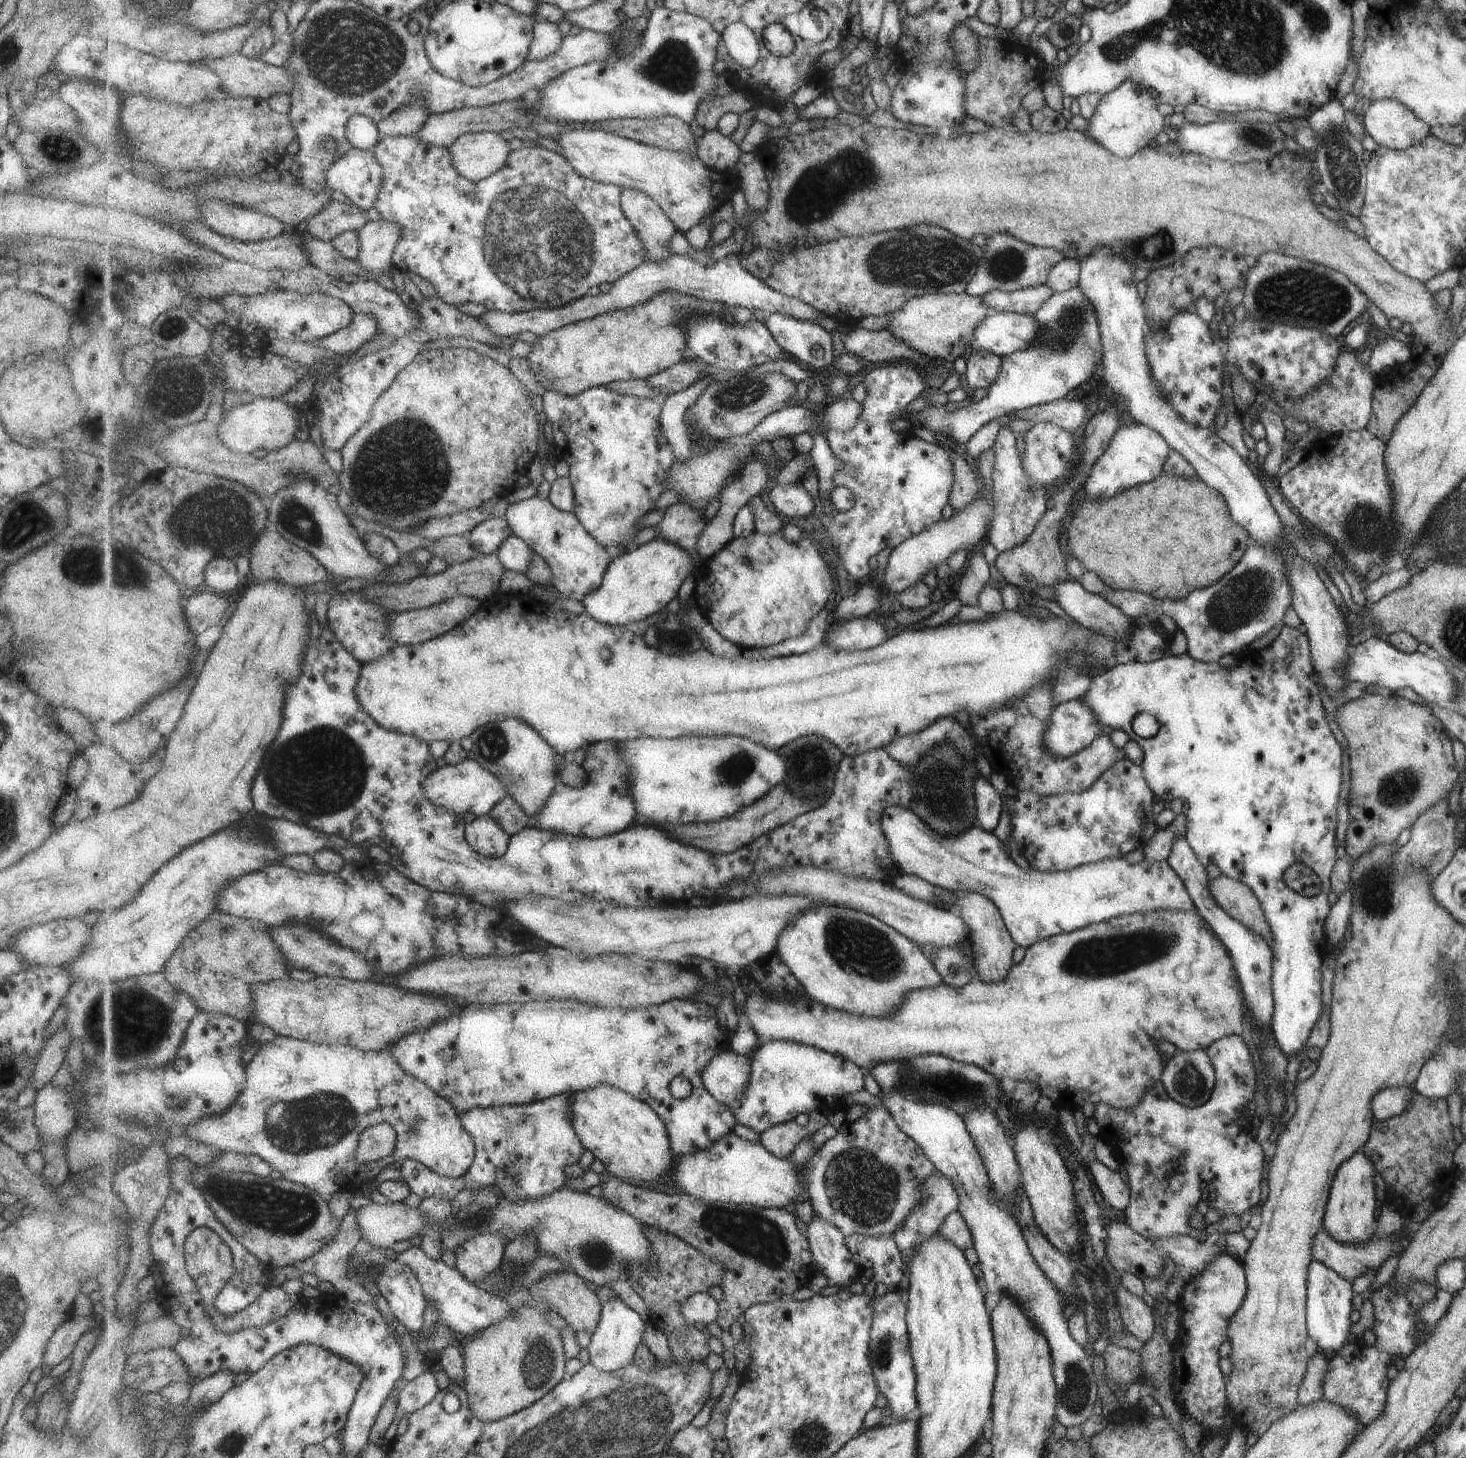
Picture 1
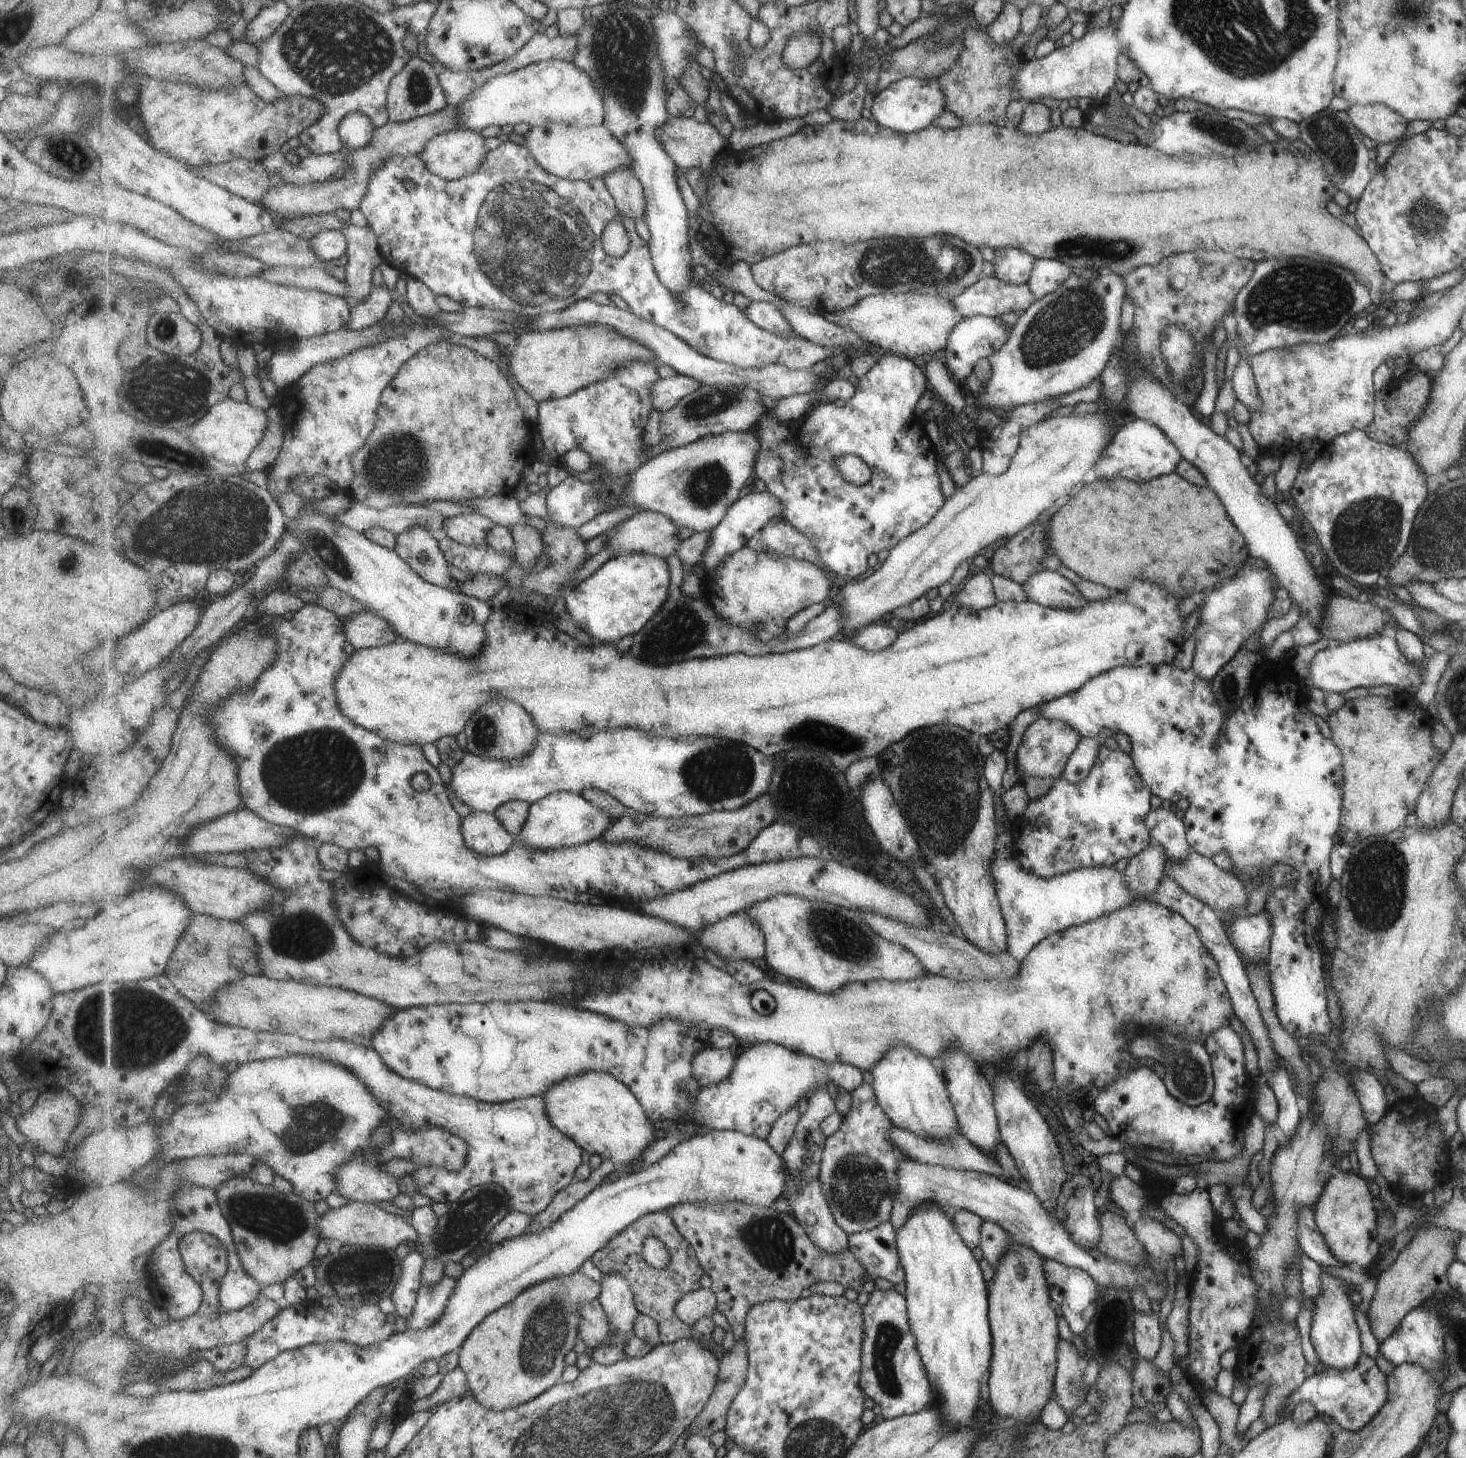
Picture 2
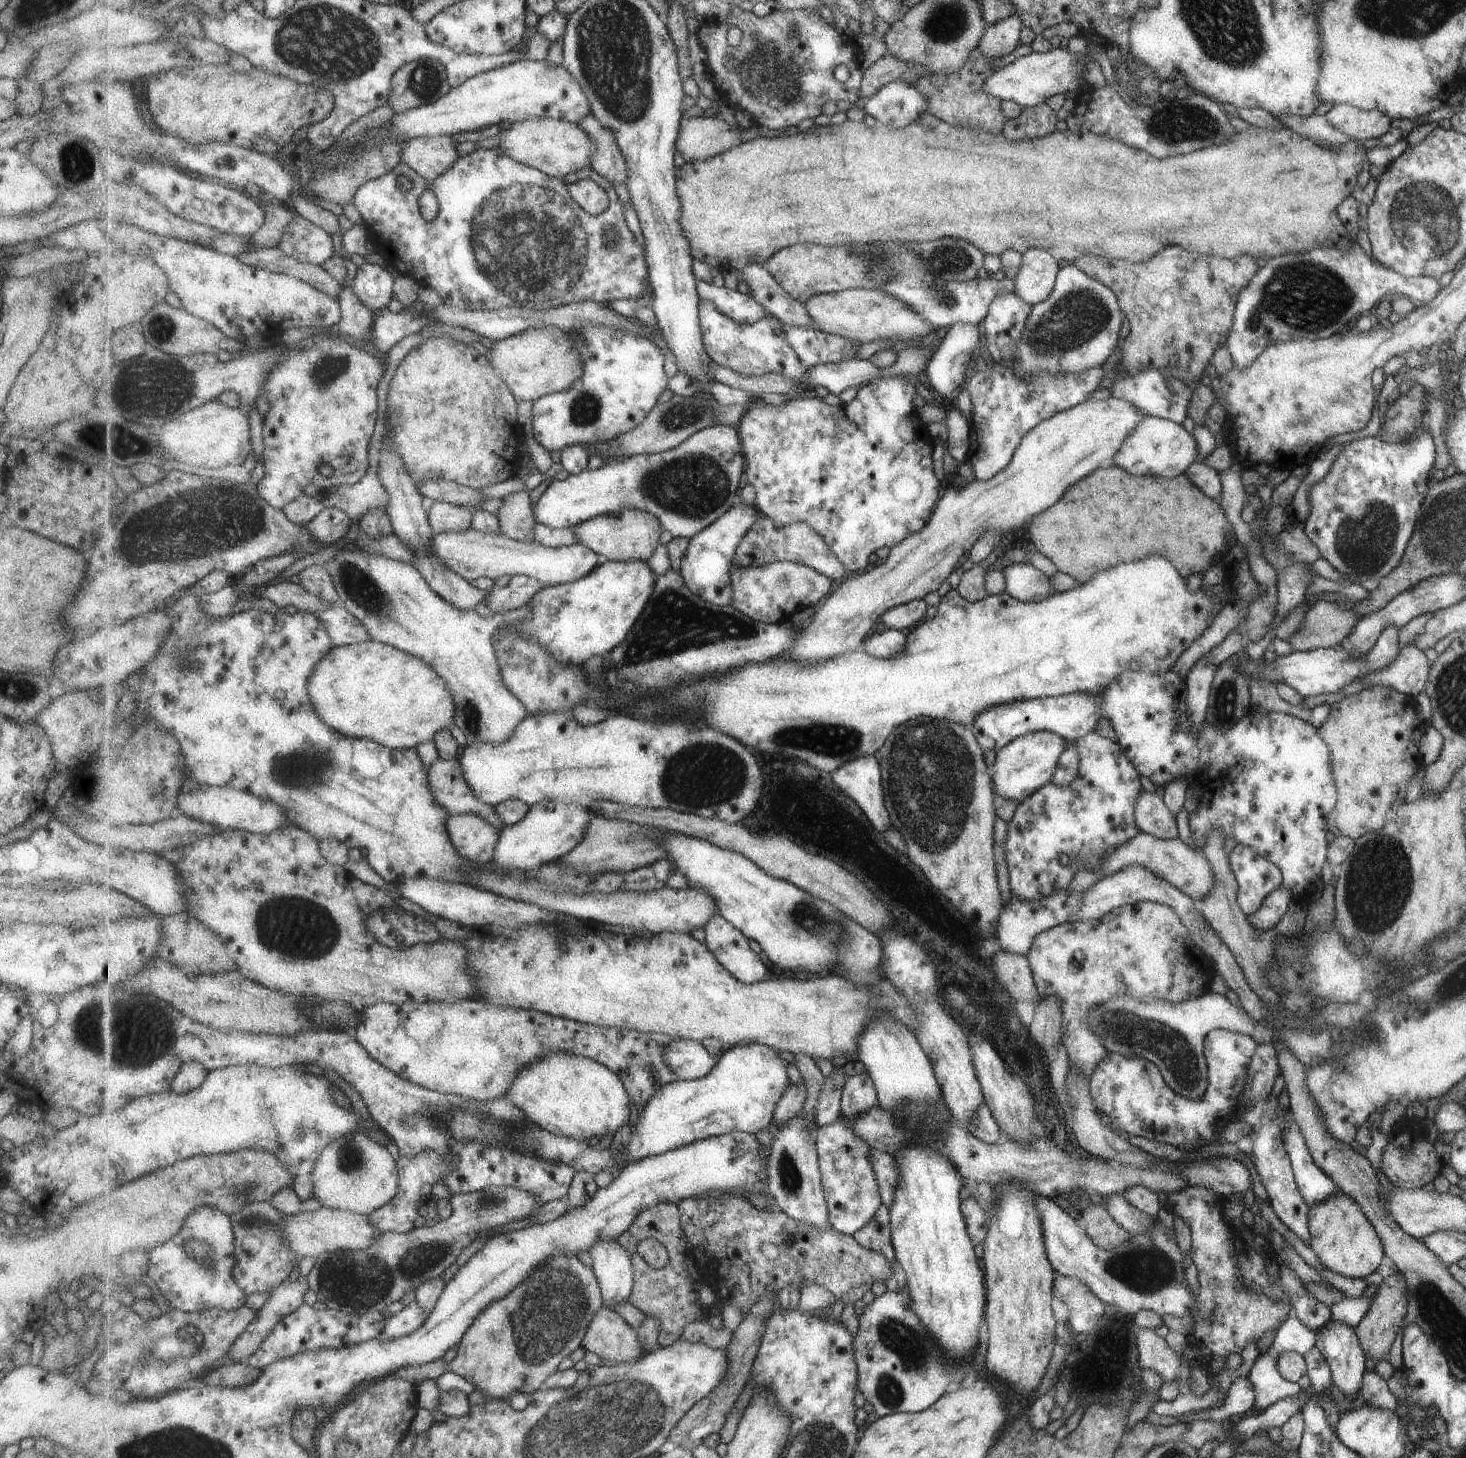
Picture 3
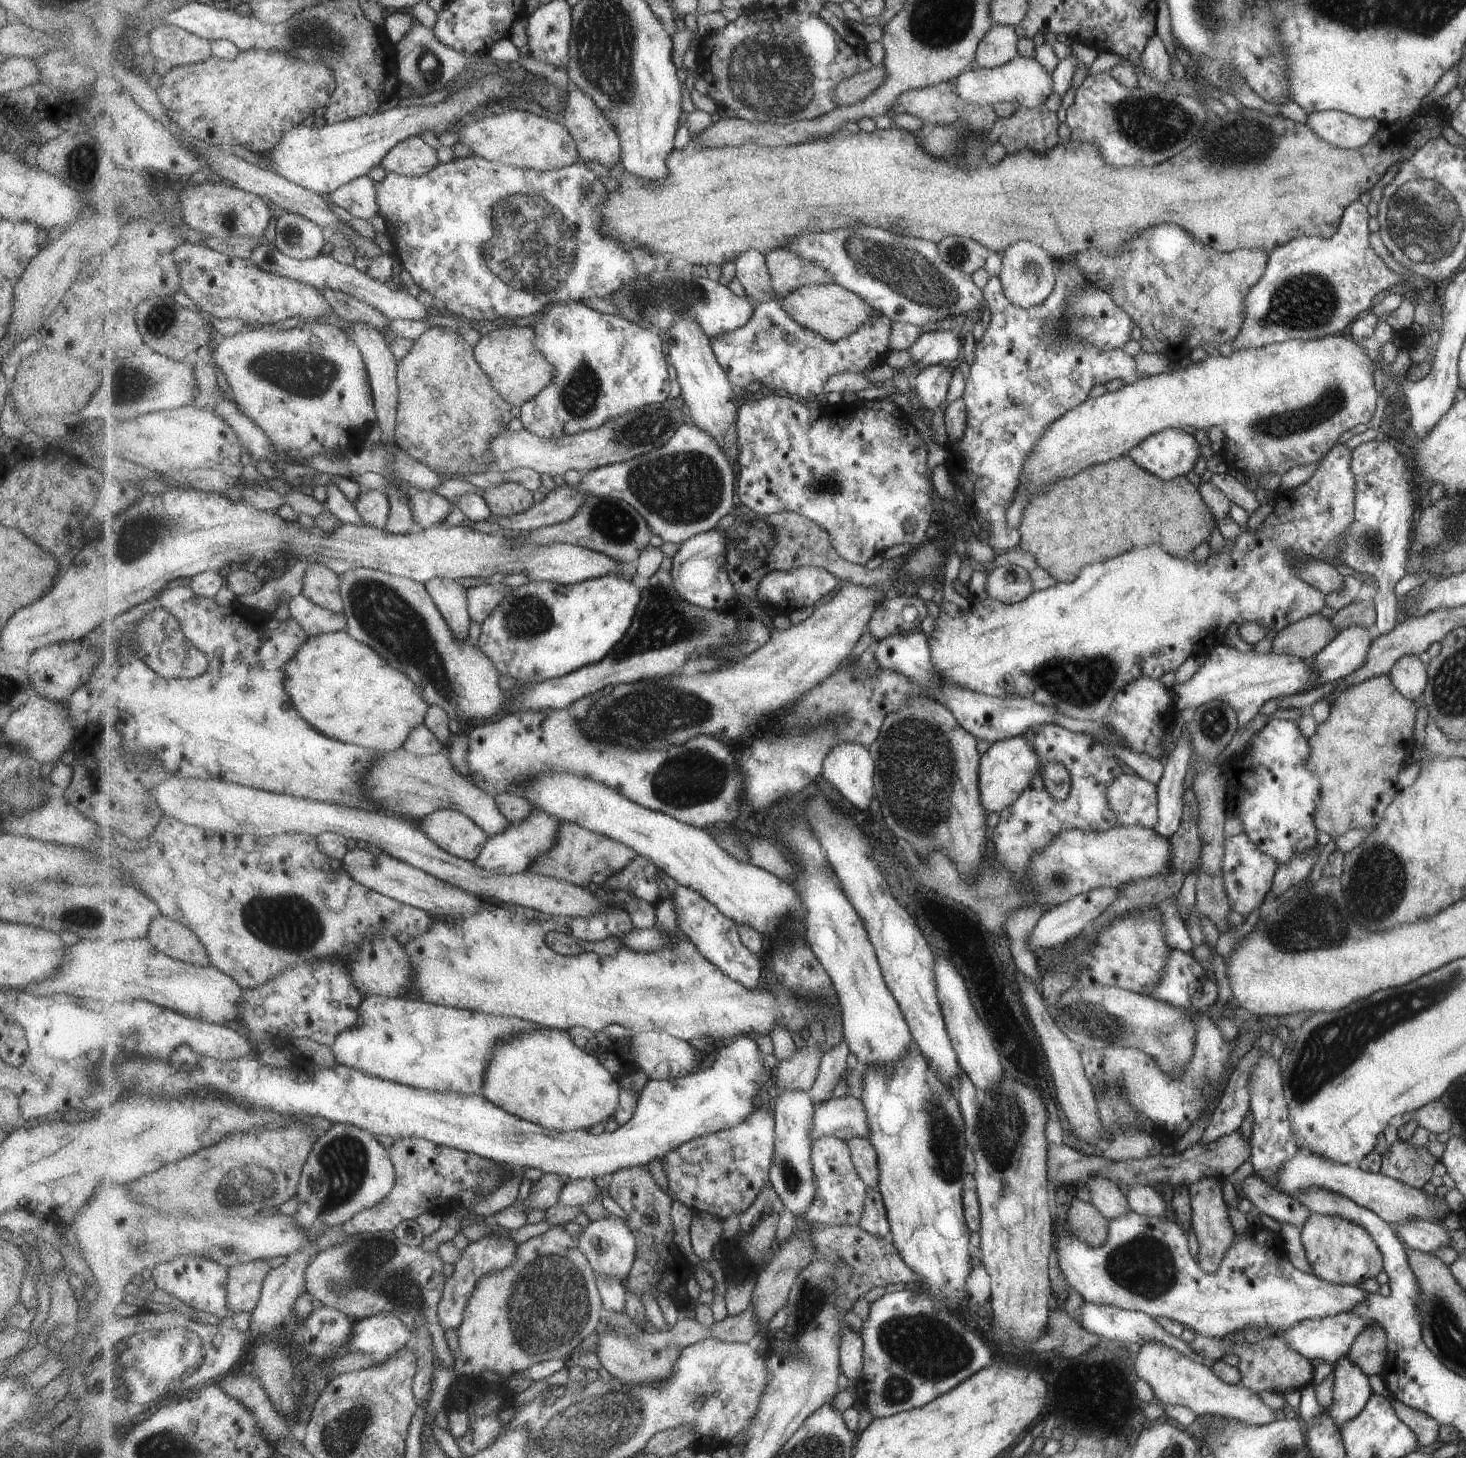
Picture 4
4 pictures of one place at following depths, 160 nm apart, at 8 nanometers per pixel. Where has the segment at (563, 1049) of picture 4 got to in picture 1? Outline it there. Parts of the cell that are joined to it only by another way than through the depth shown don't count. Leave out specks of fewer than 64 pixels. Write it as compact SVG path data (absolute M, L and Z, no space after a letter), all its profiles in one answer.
M606 1084L571 1096L572 1121L579 1138L611 1175L627 1181L653 1182L671 1174L678 1156L672 1149L666 1121L650 1104Z

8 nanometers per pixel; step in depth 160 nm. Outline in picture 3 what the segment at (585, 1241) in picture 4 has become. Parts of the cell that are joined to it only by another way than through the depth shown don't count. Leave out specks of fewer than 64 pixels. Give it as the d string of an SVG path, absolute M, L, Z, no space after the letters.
M617 1236L609 1240L597 1240L588 1253L606 1305L613 1309L621 1300L629 1300L635 1281L631 1248L621 1244Z

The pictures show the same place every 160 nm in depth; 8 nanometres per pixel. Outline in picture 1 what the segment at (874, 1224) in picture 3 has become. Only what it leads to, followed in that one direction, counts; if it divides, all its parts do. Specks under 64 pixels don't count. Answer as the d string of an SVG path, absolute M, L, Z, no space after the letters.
M854 1234L846 1237L847 1246L853 1253L855 1264L859 1267L861 1276L874 1283L882 1282L887 1287L899 1288L904 1282L907 1267L901 1250L893 1237L866 1237L860 1234Z

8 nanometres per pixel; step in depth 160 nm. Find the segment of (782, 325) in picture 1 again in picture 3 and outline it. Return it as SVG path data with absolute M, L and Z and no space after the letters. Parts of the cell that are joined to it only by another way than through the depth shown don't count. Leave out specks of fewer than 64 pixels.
M698 282L699 296L715 304L719 312L729 316L739 324L754 324L767 316L767 310L753 296L739 290L717 287L713 283Z

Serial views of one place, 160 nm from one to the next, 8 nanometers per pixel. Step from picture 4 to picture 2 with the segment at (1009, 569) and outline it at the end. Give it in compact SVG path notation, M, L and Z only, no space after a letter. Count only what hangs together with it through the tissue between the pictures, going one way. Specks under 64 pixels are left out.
M1057 571L1033 573L1022 585L1027 600L1056 609L1080 609L1089 601L1076 586Z

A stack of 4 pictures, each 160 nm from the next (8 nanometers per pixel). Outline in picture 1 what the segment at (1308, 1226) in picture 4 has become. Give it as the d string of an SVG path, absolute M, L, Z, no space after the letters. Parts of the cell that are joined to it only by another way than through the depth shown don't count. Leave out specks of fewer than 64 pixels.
M1355 1151L1338 1167L1330 1187L1330 1200L1323 1215L1323 1228L1338 1243L1357 1245L1373 1237L1375 1198L1373 1198L1373 1164L1366 1154Z

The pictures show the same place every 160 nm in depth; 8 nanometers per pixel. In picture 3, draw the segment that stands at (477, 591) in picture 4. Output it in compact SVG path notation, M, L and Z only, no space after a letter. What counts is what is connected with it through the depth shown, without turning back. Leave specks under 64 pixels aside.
M516 575L504 588L494 586L485 598L485 604L496 615L527 605L527 602L541 592L546 585L527 575Z

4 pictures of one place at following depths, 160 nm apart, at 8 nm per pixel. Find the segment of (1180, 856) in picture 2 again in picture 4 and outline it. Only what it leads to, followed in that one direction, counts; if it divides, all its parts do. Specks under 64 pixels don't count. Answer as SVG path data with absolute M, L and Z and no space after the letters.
M1121 773L1106 788L1106 799L1119 825L1153 829L1157 824L1156 785Z

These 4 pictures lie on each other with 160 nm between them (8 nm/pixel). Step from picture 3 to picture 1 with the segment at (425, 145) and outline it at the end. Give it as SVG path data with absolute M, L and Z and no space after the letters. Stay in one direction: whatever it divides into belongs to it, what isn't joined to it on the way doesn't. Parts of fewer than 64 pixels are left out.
M485 131L460 136L449 150L456 171L475 182L499 172L513 152L501 134Z

